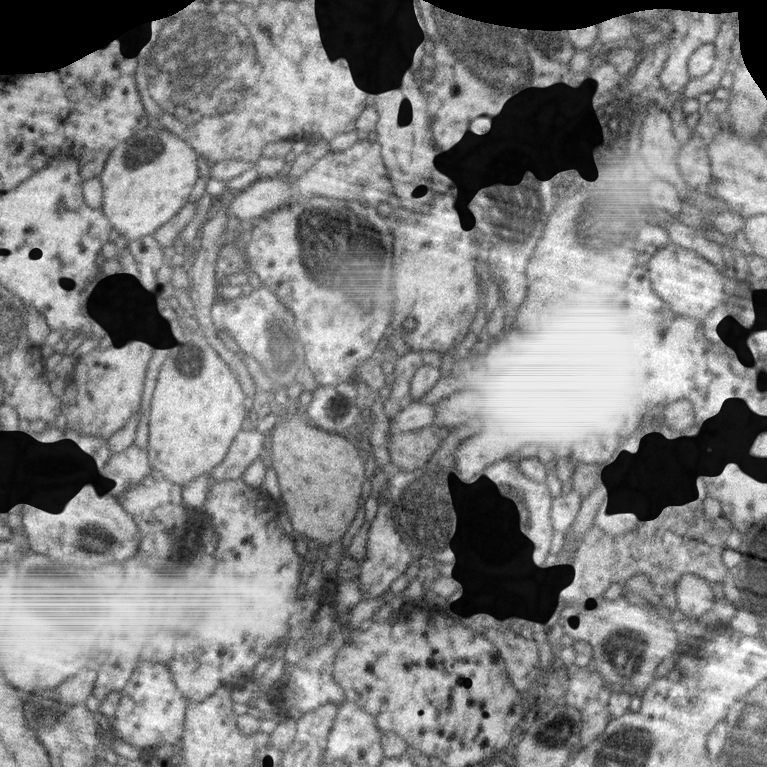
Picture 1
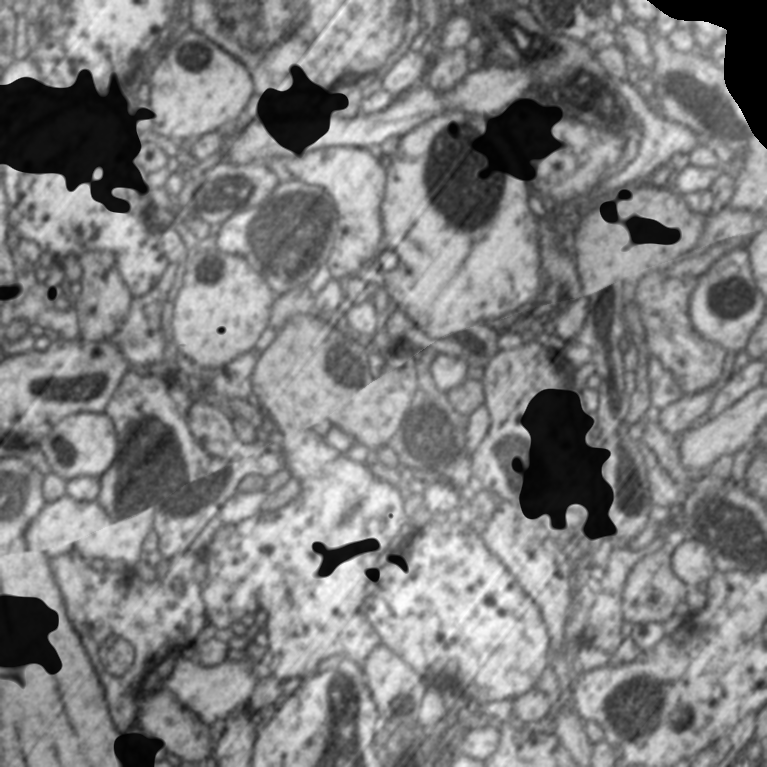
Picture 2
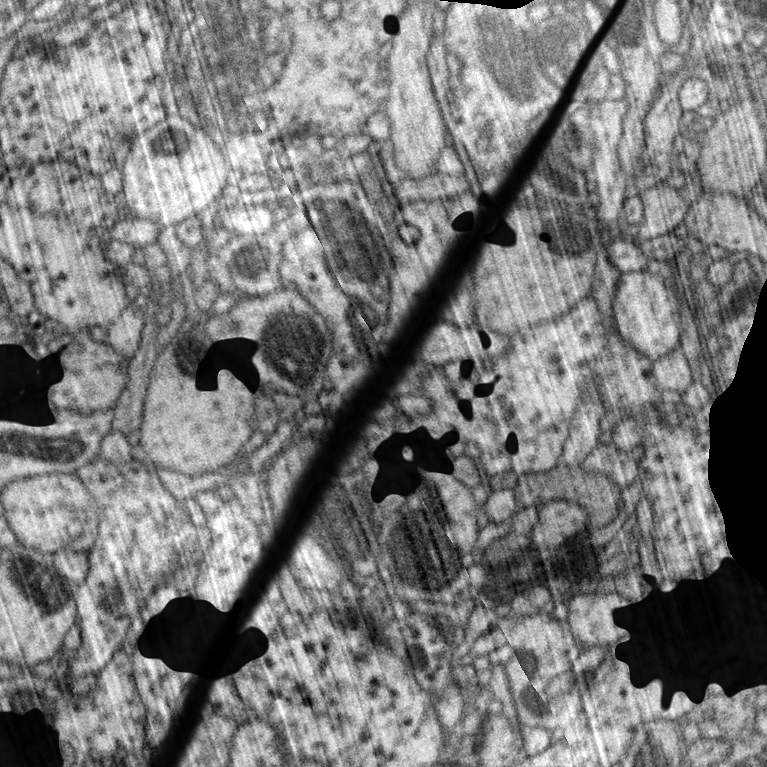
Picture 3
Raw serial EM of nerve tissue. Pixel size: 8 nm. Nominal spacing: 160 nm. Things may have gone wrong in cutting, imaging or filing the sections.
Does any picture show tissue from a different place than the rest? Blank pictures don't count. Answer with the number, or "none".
none

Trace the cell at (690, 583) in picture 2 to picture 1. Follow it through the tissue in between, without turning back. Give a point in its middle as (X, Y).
(696, 598)

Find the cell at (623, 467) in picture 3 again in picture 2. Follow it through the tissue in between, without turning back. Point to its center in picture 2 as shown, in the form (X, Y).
(665, 390)

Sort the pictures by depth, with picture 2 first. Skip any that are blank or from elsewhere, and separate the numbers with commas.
2, 3, 1

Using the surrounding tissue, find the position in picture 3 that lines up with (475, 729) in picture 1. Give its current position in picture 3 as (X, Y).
(388, 755)

